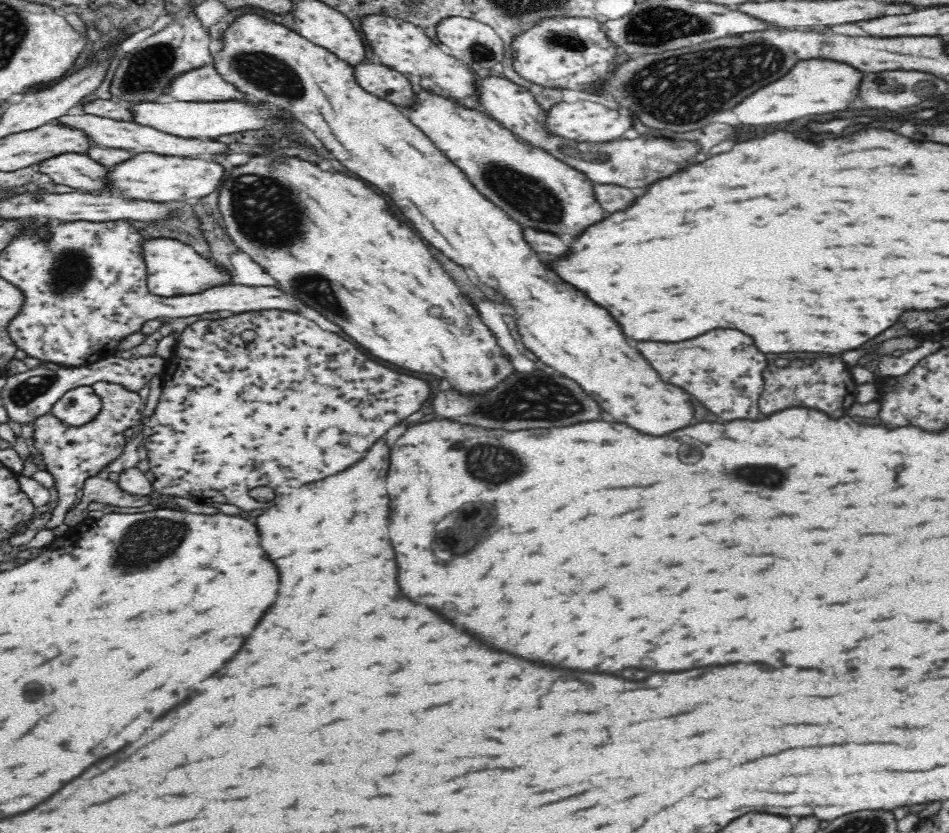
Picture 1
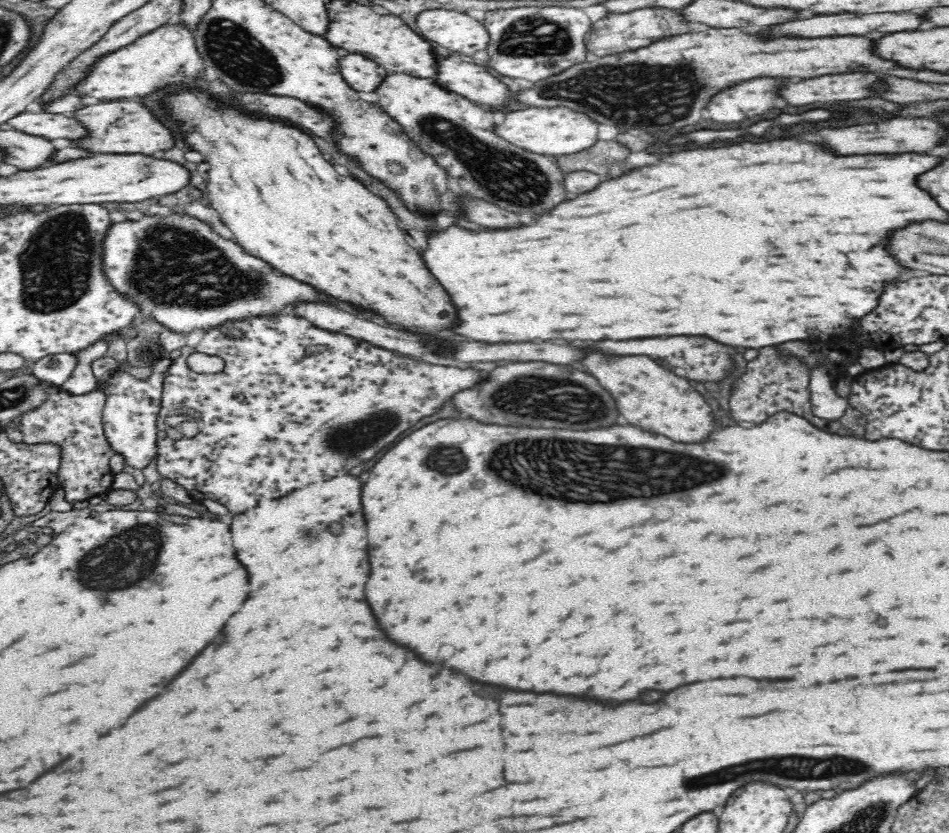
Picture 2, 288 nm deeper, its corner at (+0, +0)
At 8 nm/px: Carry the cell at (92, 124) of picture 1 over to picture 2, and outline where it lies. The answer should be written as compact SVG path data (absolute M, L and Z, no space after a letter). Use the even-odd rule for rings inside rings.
M22 112L22 114L14 116L12 120L8 120L6 124L24 132L24 134L44 136L44 138L68 138L68 140L72 140L72 138L82 138L86 134L84 128L76 120L66 118L66 114Z

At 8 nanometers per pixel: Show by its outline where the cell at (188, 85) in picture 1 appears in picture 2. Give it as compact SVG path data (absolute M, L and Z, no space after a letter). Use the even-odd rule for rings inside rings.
M174 18L172 22L162 24L160 28L140 36L134 44L100 56L100 60L96 60L88 68L86 76L76 84L74 92L78 92L80 96L98 98L100 102L138 100L154 92L156 88L180 84L188 78L200 78L200 70L204 68L206 64L198 52L194 32Z

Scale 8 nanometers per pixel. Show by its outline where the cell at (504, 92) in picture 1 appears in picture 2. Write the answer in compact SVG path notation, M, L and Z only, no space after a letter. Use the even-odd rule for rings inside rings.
M458 54L444 58L440 56L436 66L436 82L446 90L472 100L474 104L488 104L490 110L504 112L506 108L502 104L510 100L510 94L504 88L506 84L484 70L488 68L476 66L472 60L466 60Z

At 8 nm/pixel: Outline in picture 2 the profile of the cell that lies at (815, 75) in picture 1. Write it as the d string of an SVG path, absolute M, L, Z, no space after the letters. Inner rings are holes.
M756 78L720 90L720 94L712 96L706 104L710 120L730 124L768 112L776 98L776 86L780 84L782 82L772 78Z

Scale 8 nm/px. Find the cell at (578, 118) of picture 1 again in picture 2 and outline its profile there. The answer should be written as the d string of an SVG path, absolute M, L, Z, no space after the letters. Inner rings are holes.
M528 108L510 112L504 116L500 124L494 124L494 134L502 140L524 148L528 152L540 156L566 156L576 154L584 148L590 148L596 142L596 122L590 120L586 114L572 112L568 108Z

